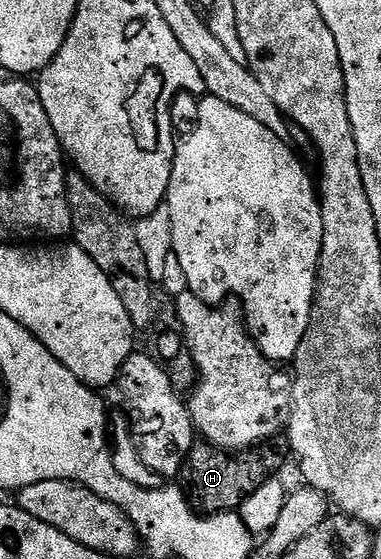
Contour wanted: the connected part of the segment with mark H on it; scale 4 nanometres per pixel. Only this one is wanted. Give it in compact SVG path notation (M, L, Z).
M204 440L198 441L183 467L183 489L190 503L214 514L240 511L251 492L263 488L263 484L282 473L280 470L284 468L285 458L287 462L291 451L284 441L277 441L281 440L270 440L234 454L218 450Z

